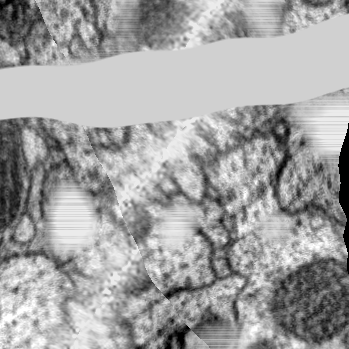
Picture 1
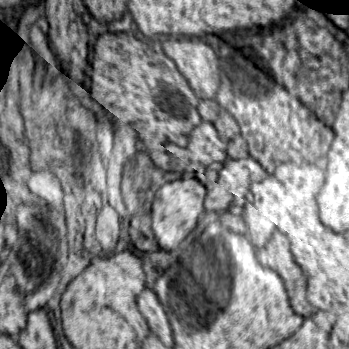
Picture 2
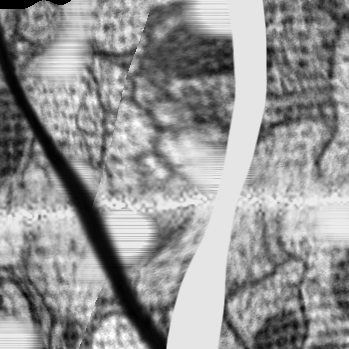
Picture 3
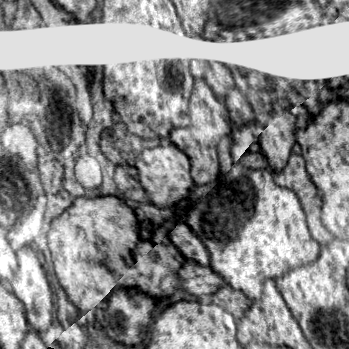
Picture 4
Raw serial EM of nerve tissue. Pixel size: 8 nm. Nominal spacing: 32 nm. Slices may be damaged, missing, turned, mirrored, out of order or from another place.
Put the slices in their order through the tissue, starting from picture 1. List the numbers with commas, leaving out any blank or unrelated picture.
1, 3, 4, 2

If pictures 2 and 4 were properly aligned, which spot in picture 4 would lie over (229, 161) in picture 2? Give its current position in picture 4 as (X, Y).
(236, 133)

